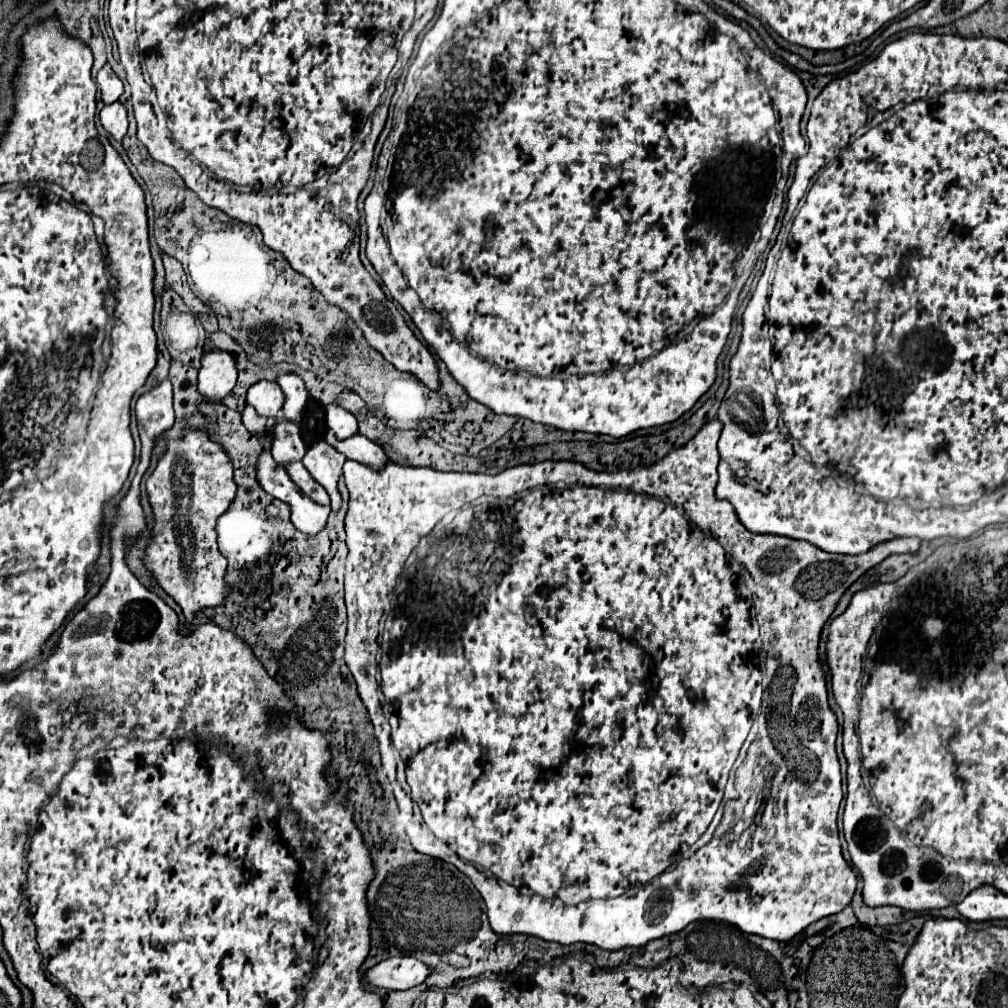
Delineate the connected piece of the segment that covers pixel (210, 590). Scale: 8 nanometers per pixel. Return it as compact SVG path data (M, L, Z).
M186 427L180 439L168 439L164 455L158 457L158 465L146 481L148 503L154 513L154 525L150 529L150 541L144 549L144 565L156 579L156 583L182 607L184 627L192 625L196 613L208 607L218 607L228 597L230 589L224 583L226 559L216 545L216 519L230 507L236 497L236 481L232 477L232 461L220 443L212 441L204 429Z

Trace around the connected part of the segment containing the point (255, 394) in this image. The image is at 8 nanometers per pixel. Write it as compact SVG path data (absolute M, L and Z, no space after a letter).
M260 381L248 389L248 399L246 399L260 415L274 419L284 407L284 393L278 387L276 381Z

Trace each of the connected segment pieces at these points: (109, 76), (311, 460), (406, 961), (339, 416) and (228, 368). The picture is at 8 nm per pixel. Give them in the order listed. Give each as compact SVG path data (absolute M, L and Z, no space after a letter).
M108 63L98 71L96 83L98 83L98 87L100 87L100 97L102 97L102 101L104 101L106 105L118 101L120 95L122 95L122 91L124 91L124 89L122 89L122 81L116 77L116 73L112 71L112 67L110 67Z
M324 441L314 443L302 457L302 463L306 465L308 473L328 491L334 511L342 503L336 483L338 483L338 477L342 475L344 461L346 461L346 457L342 457L336 449L330 449L330 445L326 445Z
M390 957L372 967L366 973L366 981L374 987L384 987L384 989L410 989L420 983L432 973L428 965L418 961L416 957Z
M326 405L326 425L336 433L338 439L350 437L350 433L358 431L354 415L340 405Z
M212 349L202 355L202 367L198 373L198 391L212 399L224 399L236 385L234 357L226 351Z

